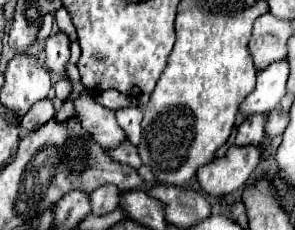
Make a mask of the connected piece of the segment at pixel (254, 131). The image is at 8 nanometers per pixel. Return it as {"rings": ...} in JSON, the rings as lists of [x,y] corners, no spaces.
{"rings":[[[250,114],[244,118],[244,122],[236,128],[236,144],[262,144],[266,138],[266,122],[268,114]]]}

